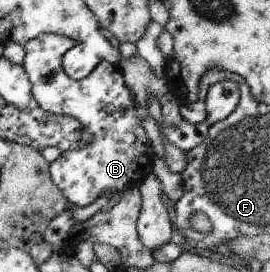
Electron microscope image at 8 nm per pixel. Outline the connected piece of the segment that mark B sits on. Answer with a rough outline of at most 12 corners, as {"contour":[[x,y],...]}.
{"contour":[[39,34],[22,66],[34,103],[93,137],[50,163],[70,206],[155,171],[155,143],[117,65],[85,79],[76,40]]}

